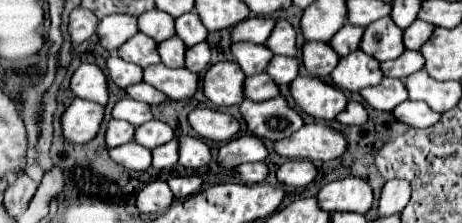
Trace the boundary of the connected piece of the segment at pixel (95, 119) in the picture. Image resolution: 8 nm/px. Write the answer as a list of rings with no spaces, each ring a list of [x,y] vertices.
[[[73,99],[61,117],[65,139],[71,143],[89,143],[101,129],[103,117],[105,105],[87,99]]]

